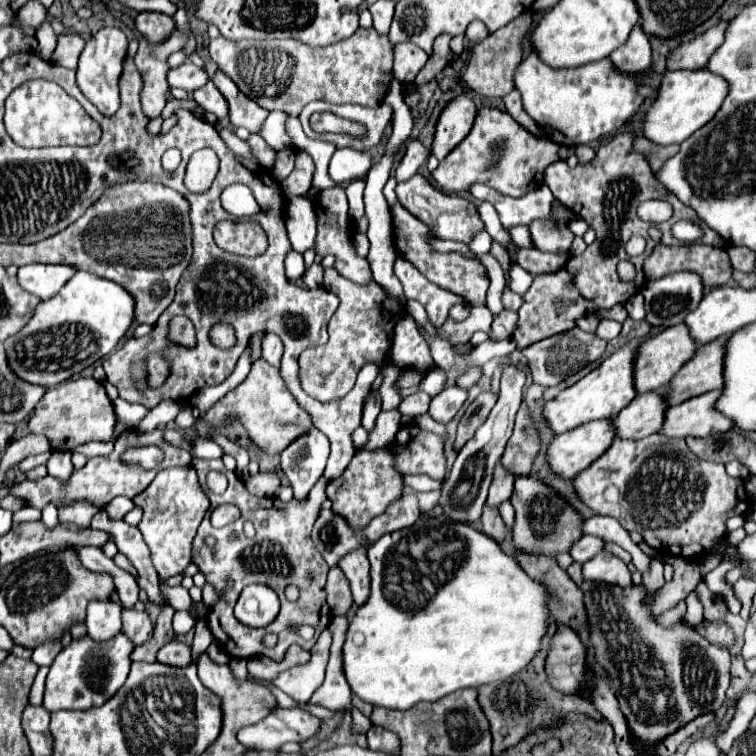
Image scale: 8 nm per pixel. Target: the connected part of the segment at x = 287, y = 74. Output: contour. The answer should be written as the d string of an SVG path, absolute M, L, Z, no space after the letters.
M358 28L348 40L326 48L310 48L298 40L240 40L230 42L224 36L210 40L210 56L218 68L234 80L234 84L250 100L258 102L268 112L280 108L304 108L312 100L324 100L330 104L362 104L376 108L382 104L392 74L392 44L388 36L378 34L374 28Z

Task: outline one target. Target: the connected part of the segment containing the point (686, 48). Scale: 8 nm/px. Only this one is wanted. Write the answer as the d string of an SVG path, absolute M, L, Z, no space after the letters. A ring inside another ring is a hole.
M720 22L712 28L708 28L704 34L696 36L694 40L680 44L674 48L674 52L668 56L666 68L668 70L698 70L704 68L712 56L712 52L722 44L726 22Z

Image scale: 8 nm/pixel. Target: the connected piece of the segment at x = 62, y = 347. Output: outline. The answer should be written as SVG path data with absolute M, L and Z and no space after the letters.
M80 270L62 286L62 290L56 296L38 304L34 316L18 334L6 338L4 344L6 344L6 358L10 370L14 370L14 374L20 380L26 380L28 384L52 388L54 384L70 378L72 374L82 372L84 368L92 366L96 360L108 356L116 348L118 340L130 328L134 320L132 314L134 314L134 300L122 286Z

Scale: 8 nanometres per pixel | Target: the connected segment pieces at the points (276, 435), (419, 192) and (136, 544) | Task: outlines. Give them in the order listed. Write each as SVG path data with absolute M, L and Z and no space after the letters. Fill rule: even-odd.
M264 360L254 362L246 380L238 388L230 390L220 402L216 402L206 412L204 420L208 420L210 426L218 426L228 416L238 416L244 422L244 426L246 426L250 438L254 440L254 444L258 444L268 454L282 452L292 440L296 440L298 436L308 432L308 428L312 426L310 416L296 404L292 394L286 390L278 368L266 364Z
M416 174L406 182L400 182L396 186L396 196L400 200L400 204L412 214L418 216L418 220L422 220L440 240L454 240L454 242L464 242L470 244L470 240L484 230L482 218L478 216L478 206L462 196L452 196L452 194L444 194L440 190L436 190L424 176Z
M98 512L98 516L92 520L92 528L110 532L114 536L114 542L122 554L128 556L132 566L140 574L140 586L148 592L148 598L156 606L166 606L168 600L160 592L158 574L154 572L154 566L150 562L150 550L146 548L146 542L142 540L142 534L136 526L130 526L124 520L110 520L106 512Z

